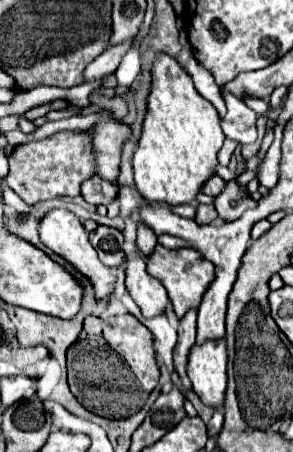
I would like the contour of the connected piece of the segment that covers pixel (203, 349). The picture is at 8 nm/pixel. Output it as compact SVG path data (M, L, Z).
M225 338L219 342L203 342L195 344L189 352L189 362L187 362L187 376L193 384L195 394L209 406L219 408L223 406L225 398L225 386L227 386L227 344Z

